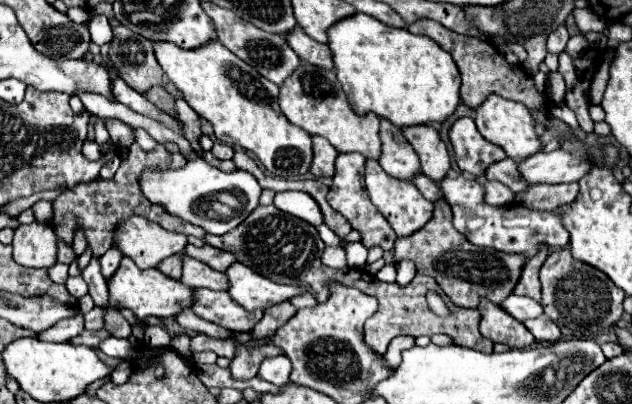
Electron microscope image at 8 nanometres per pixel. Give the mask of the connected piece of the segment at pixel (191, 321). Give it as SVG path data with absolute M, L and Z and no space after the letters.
M192 310L182 312L182 314L176 318L176 322L178 322L182 328L186 328L186 330L204 332L204 334L214 336L214 338L234 338L230 330L224 330L222 326L216 326L216 324L212 324L212 322L206 322L206 320L202 320L202 318L198 318Z

